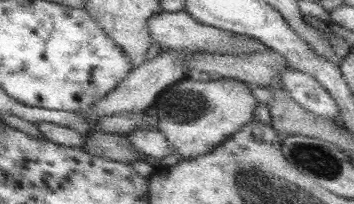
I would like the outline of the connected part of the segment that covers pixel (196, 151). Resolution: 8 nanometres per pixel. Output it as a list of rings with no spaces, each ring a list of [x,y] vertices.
[[[222,77],[218,80],[182,79],[168,87],[155,102],[153,111],[159,118],[157,128],[170,141],[173,154],[171,161],[182,160],[185,163],[193,163],[203,154],[211,153],[219,144],[226,142],[232,134],[238,132],[243,126],[254,120],[254,112],[258,106],[258,100],[252,95],[250,85],[244,81]]]

